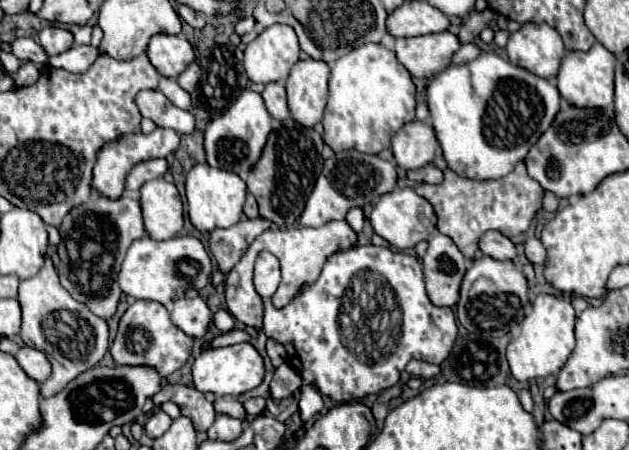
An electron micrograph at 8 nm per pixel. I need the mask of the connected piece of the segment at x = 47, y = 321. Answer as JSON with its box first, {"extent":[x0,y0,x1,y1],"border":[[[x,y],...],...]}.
{"extent":[19,260,109,398],"border":[[[45,260],[45,266],[37,276],[23,280],[19,286],[19,304],[23,310],[21,338],[27,346],[37,348],[47,354],[53,364],[51,376],[41,384],[41,396],[49,398],[63,390],[73,378],[77,378],[87,368],[99,364],[109,348],[109,330],[107,322],[95,316],[87,306],[81,306],[61,284],[59,276],[51,264]]]}

